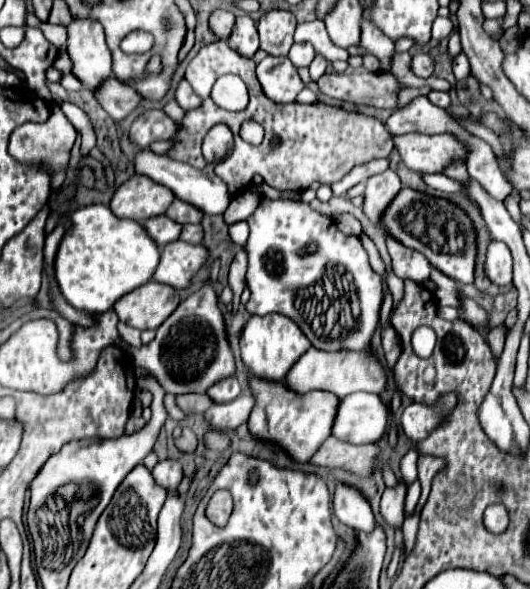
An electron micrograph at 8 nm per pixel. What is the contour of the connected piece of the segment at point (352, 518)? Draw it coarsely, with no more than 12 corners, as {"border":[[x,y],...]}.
{"border":[[338,484],[336,518],[354,532],[372,532],[374,514],[358,490]]}

